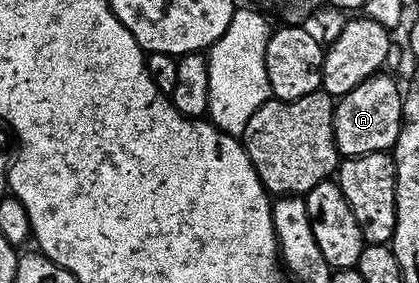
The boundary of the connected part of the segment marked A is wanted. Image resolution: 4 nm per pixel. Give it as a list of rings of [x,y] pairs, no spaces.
[[[390,74],[364,78],[360,86],[337,97],[334,106],[334,141],[339,157],[363,156],[373,152],[390,152],[402,129],[403,89]]]

